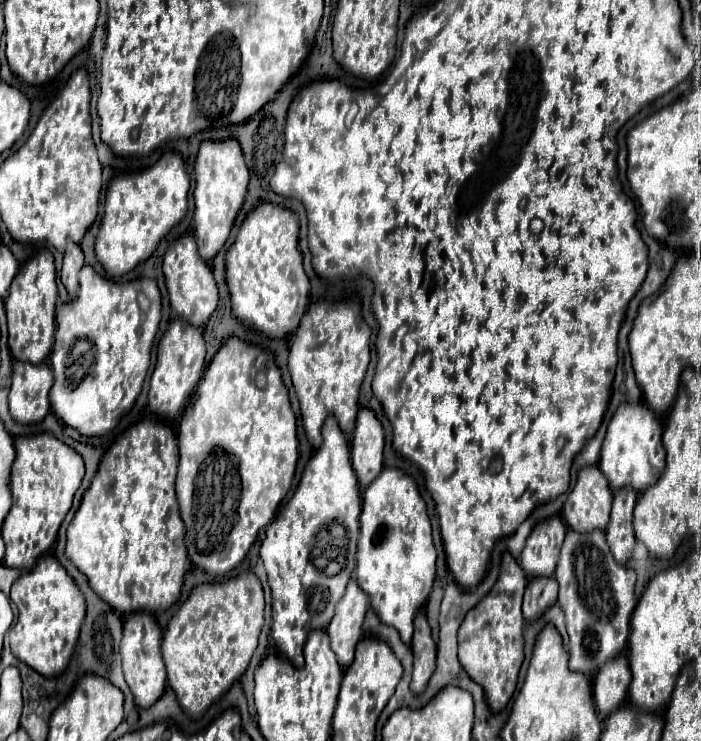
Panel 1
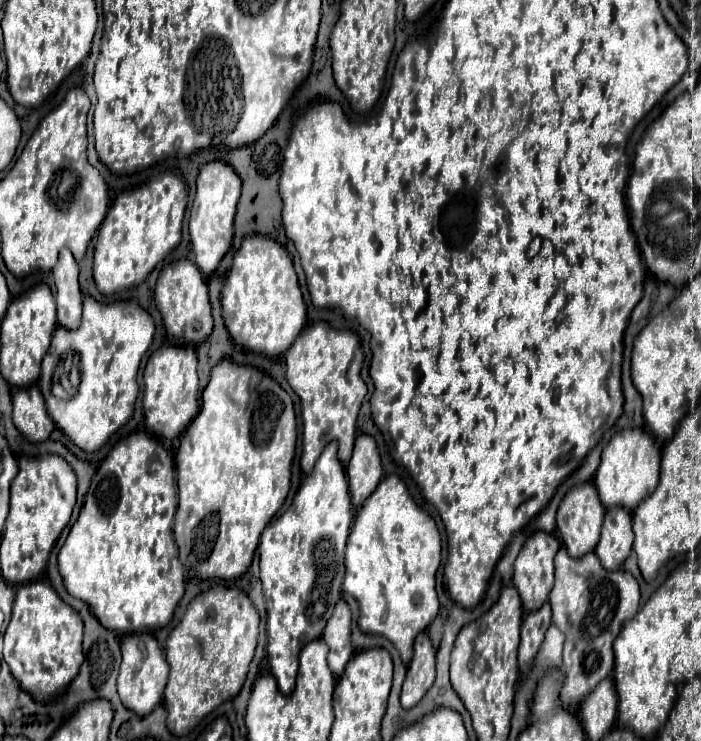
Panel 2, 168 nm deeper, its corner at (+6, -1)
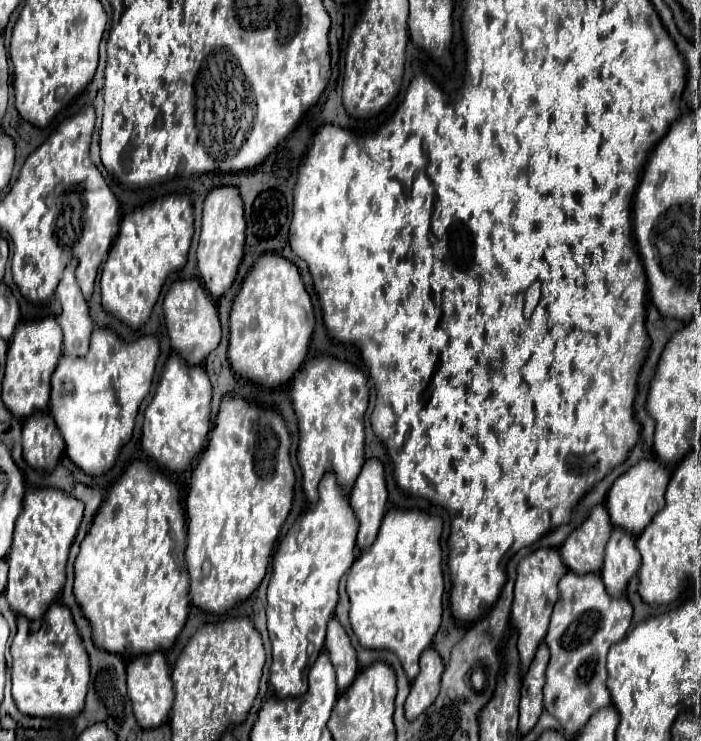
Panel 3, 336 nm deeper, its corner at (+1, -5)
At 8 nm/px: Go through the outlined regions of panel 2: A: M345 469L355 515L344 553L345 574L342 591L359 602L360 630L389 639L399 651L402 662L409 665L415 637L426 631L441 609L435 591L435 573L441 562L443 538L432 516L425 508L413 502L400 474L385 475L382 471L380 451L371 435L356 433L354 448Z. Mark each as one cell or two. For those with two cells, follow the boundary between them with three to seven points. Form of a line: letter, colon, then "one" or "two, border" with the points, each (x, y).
A: two, border (385, 475), (380, 479), (371, 494), (355, 510)

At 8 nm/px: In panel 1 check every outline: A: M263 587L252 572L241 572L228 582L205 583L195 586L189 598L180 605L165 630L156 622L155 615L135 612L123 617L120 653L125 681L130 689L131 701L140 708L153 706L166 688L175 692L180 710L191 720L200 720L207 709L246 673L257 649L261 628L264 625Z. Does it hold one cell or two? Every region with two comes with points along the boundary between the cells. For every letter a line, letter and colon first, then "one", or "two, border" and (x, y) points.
A: two, border (163, 630), (160, 651), (166, 668), (168, 687)

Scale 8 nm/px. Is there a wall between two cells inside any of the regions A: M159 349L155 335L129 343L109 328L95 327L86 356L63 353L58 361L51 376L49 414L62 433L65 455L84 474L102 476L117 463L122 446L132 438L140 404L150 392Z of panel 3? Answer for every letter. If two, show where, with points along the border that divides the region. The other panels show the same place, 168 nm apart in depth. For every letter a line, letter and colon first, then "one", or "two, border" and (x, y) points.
A: one

